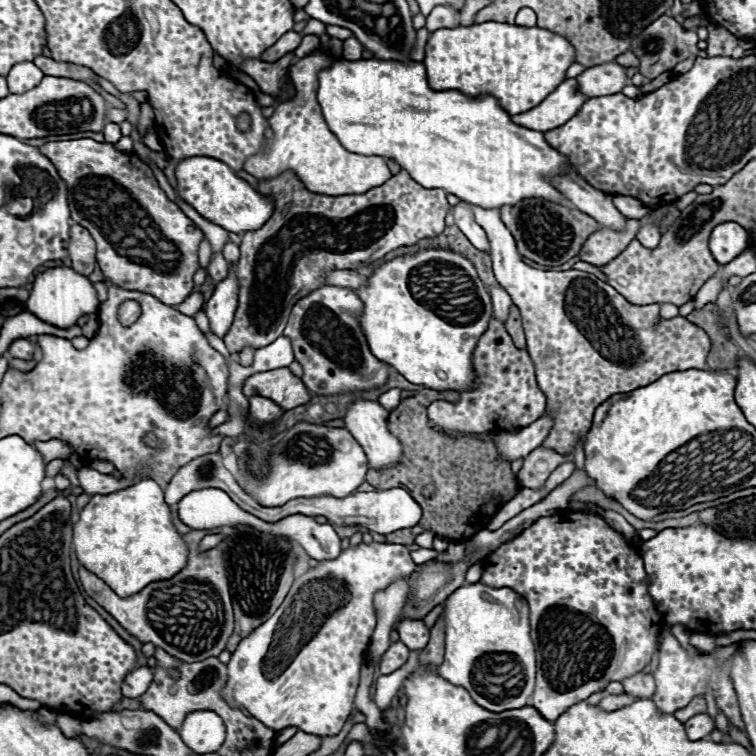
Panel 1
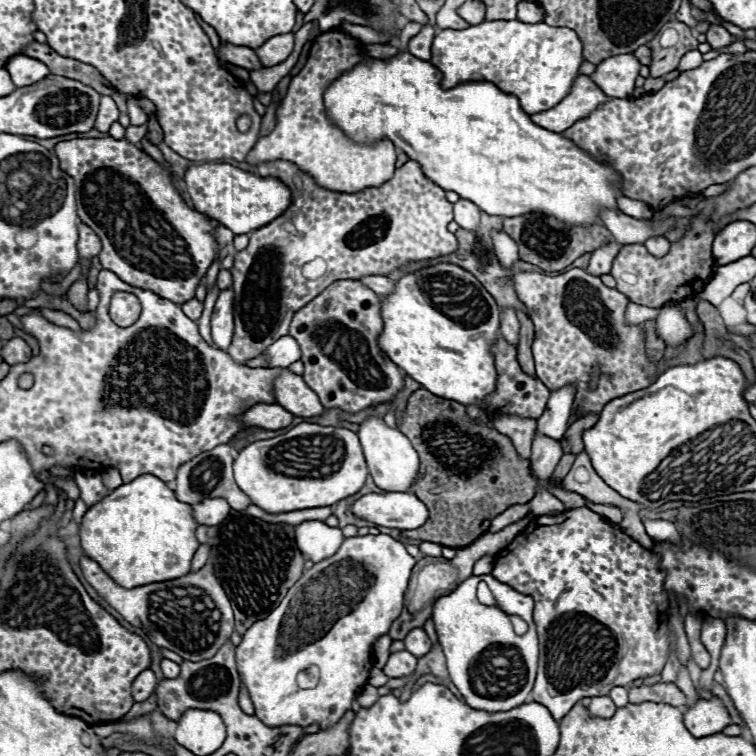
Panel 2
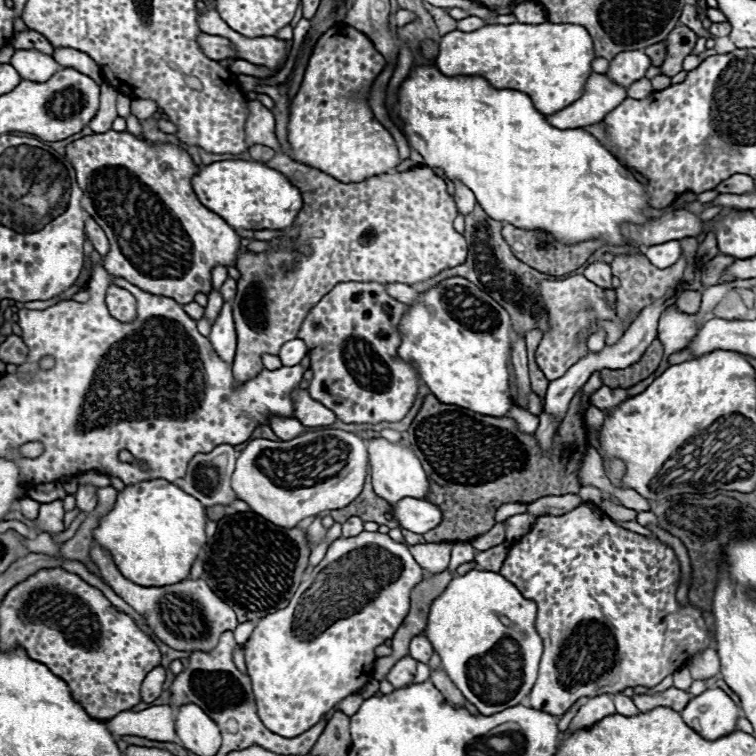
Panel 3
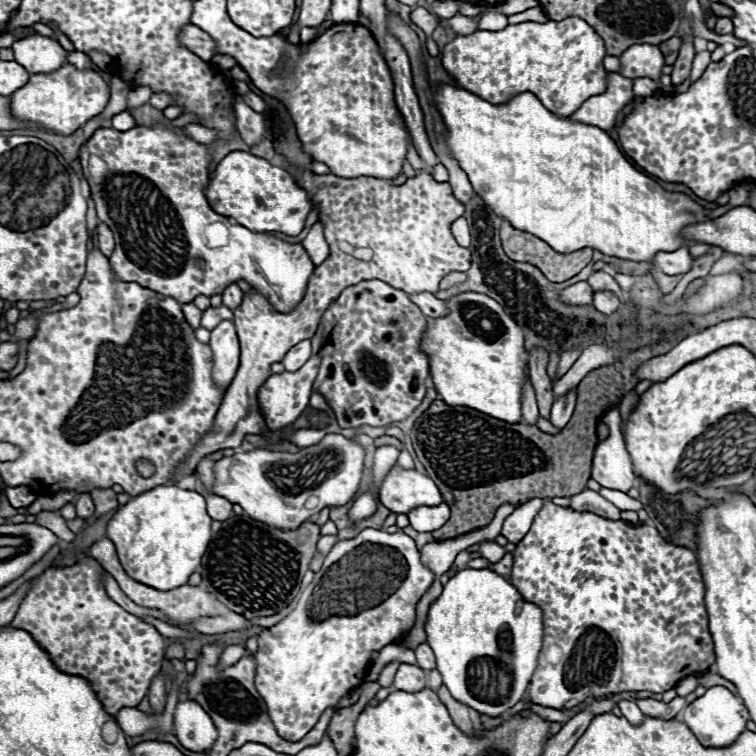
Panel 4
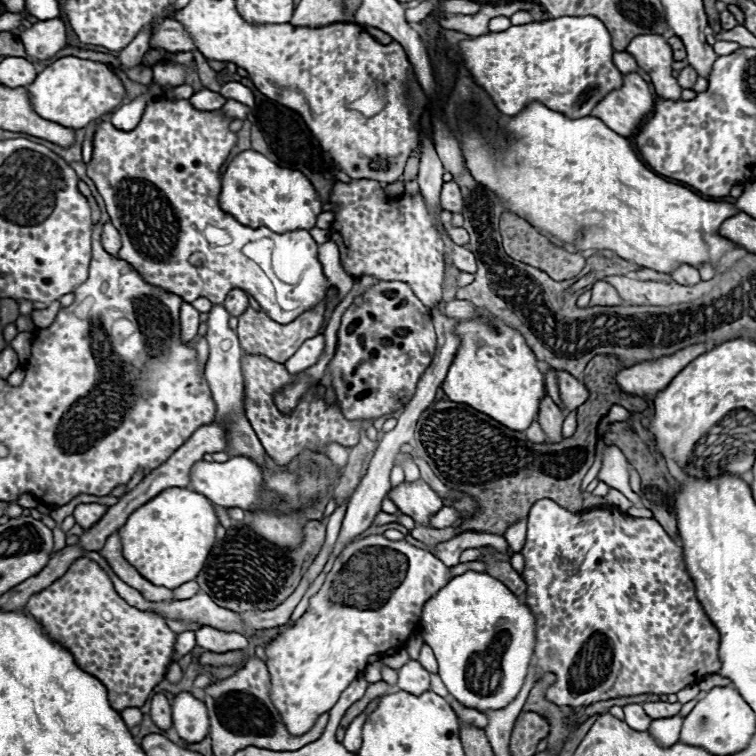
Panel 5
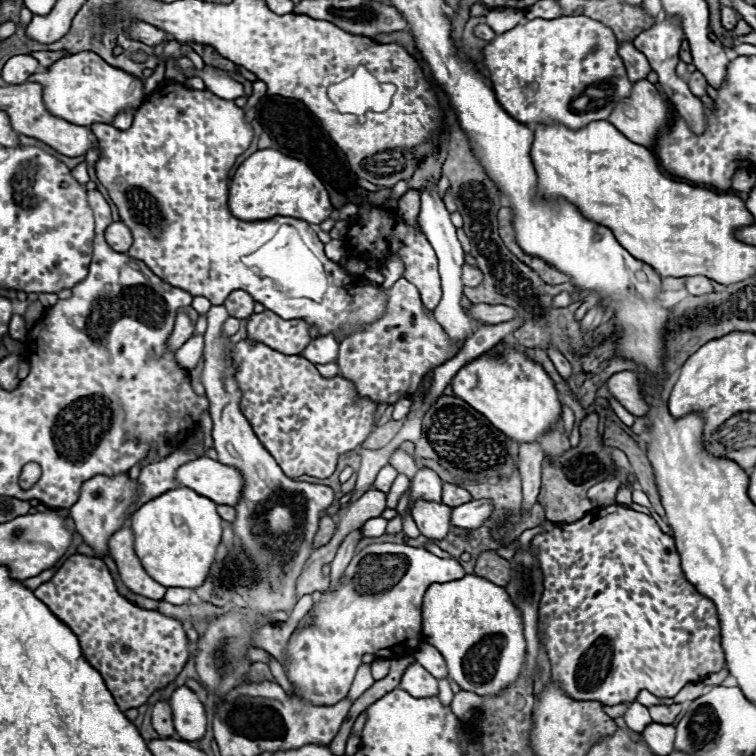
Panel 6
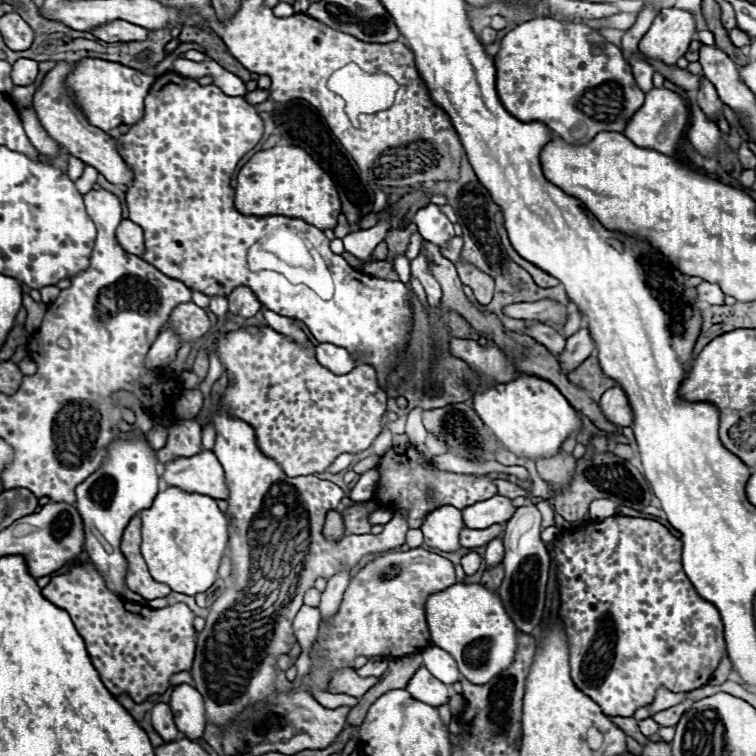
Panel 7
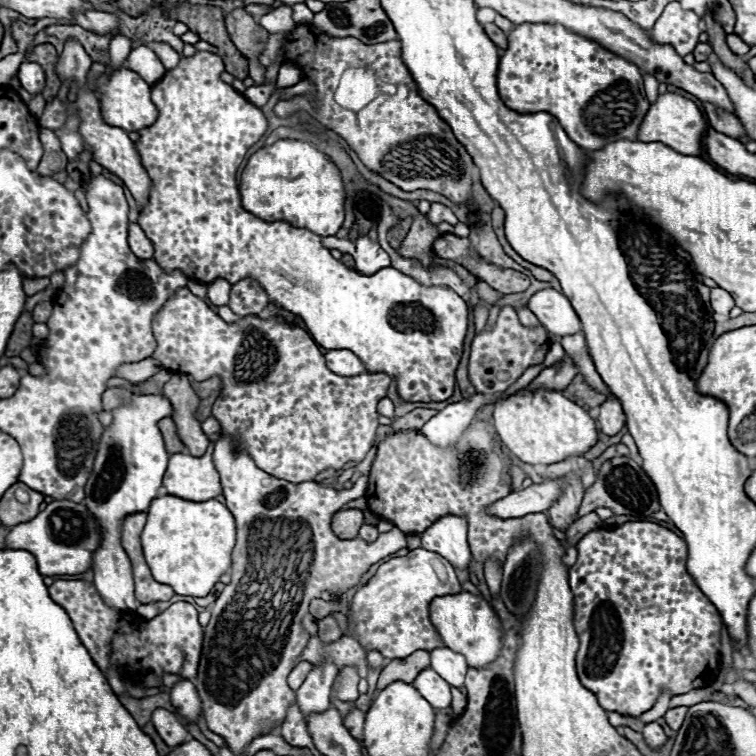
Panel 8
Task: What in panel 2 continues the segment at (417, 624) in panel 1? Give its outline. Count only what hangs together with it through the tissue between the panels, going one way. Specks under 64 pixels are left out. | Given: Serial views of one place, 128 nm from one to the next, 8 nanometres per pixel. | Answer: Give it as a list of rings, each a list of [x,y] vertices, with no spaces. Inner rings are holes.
[[[414,628],[406,638],[404,638],[404,644],[406,644],[406,650],[410,654],[414,654],[416,658],[422,658],[430,652],[430,640],[426,636],[426,632],[422,628]]]

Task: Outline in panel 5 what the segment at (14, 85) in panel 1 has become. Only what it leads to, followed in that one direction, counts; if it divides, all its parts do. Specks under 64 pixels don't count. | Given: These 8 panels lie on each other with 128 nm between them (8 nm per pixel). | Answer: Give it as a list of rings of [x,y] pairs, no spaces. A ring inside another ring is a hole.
[[[62,16],[36,22],[23,32],[15,32],[24,44],[30,62],[52,58],[58,50],[66,48],[66,22]]]

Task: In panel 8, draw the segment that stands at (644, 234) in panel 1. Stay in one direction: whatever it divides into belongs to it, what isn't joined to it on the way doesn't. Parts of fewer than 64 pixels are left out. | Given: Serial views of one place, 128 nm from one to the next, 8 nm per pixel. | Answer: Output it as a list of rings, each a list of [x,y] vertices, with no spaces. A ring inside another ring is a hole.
[[[712,288],[712,292],[710,292],[710,304],[712,304],[714,312],[728,314],[734,308],[734,298],[730,296],[730,292],[726,292],[722,288]]]

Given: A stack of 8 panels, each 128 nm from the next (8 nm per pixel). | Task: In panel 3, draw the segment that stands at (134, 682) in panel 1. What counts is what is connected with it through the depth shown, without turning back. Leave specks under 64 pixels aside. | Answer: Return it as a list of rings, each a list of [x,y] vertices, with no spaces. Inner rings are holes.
[[[156,666],[142,682],[142,702],[154,702],[162,694],[162,684],[166,680],[166,670],[162,666]]]

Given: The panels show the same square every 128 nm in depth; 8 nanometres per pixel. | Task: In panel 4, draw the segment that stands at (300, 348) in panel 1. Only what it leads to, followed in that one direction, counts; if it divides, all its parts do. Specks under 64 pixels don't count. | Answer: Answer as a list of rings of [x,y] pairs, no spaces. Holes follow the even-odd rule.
[[[364,280],[356,286],[342,290],[342,294],[330,304],[322,316],[324,344],[320,350],[322,364],[314,390],[318,390],[334,408],[336,420],[342,428],[350,426],[388,426],[404,420],[420,406],[426,386],[424,380],[430,376],[428,354],[422,352],[420,344],[426,334],[426,316],[410,300],[410,296],[398,288],[388,286],[382,280]]]

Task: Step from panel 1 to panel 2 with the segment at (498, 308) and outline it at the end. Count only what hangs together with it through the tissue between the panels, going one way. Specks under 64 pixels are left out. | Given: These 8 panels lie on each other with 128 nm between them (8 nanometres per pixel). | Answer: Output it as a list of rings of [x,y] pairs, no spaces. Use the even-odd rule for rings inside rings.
[[[502,310],[502,324],[500,324],[500,334],[506,338],[508,344],[518,346],[518,336],[520,336],[520,322],[514,314],[514,310]]]

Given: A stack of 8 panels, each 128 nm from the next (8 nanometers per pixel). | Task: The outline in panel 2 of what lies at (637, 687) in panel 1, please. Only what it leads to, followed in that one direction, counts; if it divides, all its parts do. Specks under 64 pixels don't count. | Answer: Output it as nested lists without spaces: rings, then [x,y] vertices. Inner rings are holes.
[[[656,684],[656,686],[632,688],[630,690],[630,702],[632,704],[656,702],[656,704],[668,704],[668,706],[680,708],[686,704],[686,696],[674,684]]]

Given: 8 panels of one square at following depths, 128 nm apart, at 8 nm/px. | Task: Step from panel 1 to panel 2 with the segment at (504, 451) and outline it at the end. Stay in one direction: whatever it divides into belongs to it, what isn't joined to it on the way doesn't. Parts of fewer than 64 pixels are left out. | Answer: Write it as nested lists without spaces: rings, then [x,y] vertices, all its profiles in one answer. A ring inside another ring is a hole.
[[[568,384],[566,388],[558,388],[550,392],[548,406],[544,414],[538,418],[538,434],[546,434],[548,438],[562,440],[564,432],[568,430],[568,420],[574,404],[574,386]]]

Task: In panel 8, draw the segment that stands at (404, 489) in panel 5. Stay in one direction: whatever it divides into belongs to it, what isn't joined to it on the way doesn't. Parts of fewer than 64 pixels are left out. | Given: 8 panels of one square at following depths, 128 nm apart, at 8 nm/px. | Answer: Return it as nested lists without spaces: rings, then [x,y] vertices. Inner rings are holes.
[[[448,514],[438,522],[434,522],[422,534],[422,548],[430,552],[438,552],[460,570],[468,570],[472,562],[472,554],[466,542],[466,530],[468,530],[466,518]]]

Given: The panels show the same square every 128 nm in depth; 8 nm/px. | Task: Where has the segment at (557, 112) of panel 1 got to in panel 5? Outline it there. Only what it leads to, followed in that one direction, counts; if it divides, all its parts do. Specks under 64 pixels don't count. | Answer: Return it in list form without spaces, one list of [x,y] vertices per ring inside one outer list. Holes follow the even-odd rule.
[[[632,72],[624,76],[624,86],[620,90],[610,92],[594,108],[592,116],[600,118],[620,136],[632,138],[640,130],[642,122],[652,114],[654,102],[656,98],[652,100],[652,90],[648,82],[644,82],[640,74]]]

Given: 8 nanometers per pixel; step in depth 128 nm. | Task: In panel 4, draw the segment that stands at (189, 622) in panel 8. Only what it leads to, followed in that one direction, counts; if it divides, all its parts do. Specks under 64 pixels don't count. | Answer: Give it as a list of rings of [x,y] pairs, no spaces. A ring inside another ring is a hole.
[[[90,556],[82,558],[74,566],[44,570],[34,580],[28,596],[22,600],[12,620],[12,626],[30,632],[34,640],[50,654],[50,658],[60,670],[90,680],[94,686],[94,692],[104,704],[104,710],[108,714],[118,714],[118,710],[136,708],[142,702],[154,676],[162,670],[166,644],[162,634],[152,624],[144,622],[138,616],[128,614],[106,594],[102,578],[104,578],[104,568]]]

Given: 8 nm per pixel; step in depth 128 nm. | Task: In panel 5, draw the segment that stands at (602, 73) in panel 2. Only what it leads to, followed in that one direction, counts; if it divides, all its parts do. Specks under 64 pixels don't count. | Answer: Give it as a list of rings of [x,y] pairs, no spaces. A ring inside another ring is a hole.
[[[636,36],[626,52],[630,52],[640,70],[648,72],[658,98],[682,100],[682,86],[672,76],[672,48],[664,36]]]

